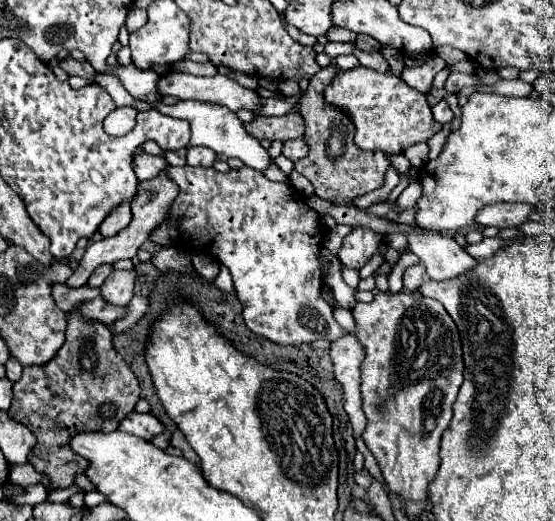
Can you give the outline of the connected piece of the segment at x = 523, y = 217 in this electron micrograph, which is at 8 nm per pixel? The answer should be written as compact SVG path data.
M494 203L494 205L486 205L478 211L476 223L494 225L498 229L518 227L520 223L528 221L528 215L532 211L534 211L534 207L526 205L526 203Z

